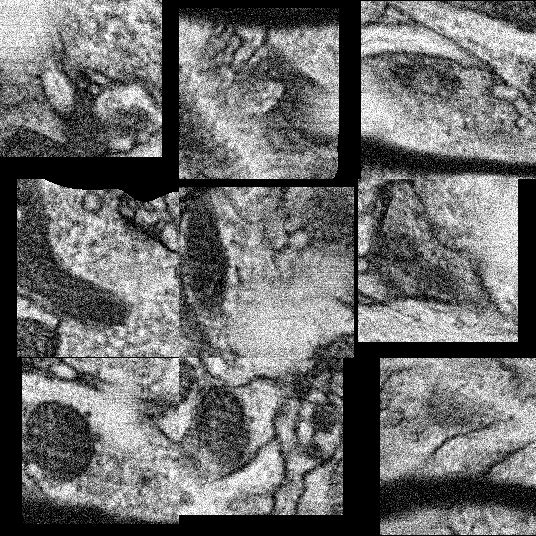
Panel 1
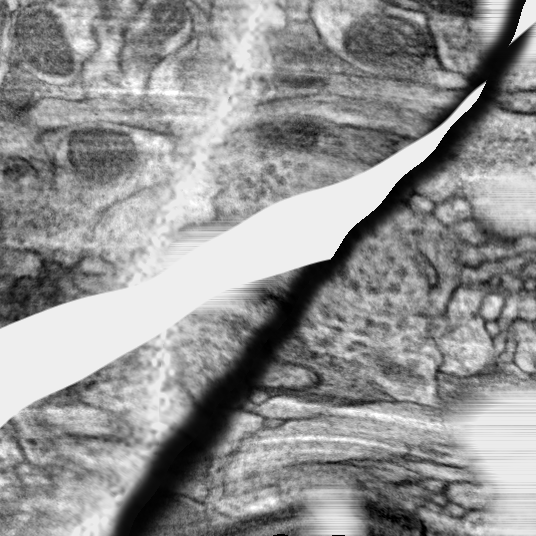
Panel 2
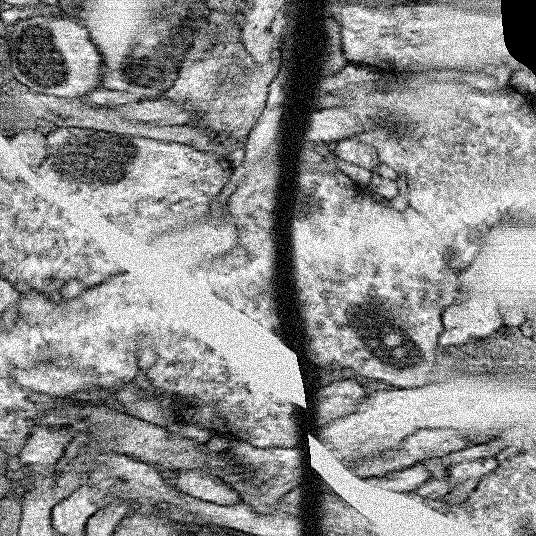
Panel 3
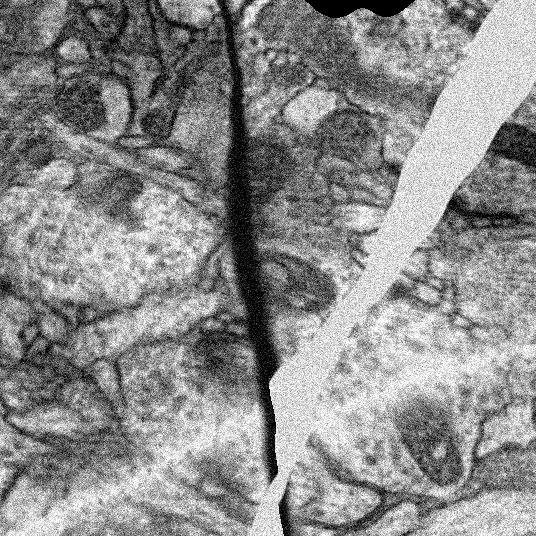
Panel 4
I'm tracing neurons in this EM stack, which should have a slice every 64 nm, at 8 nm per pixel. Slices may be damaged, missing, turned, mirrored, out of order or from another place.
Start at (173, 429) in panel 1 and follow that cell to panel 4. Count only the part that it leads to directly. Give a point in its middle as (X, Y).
(521, 229)

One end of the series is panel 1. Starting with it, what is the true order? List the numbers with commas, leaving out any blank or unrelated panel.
1, 2, 3, 4

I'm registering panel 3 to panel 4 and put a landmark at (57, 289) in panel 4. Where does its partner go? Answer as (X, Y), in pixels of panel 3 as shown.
(40, 266)

